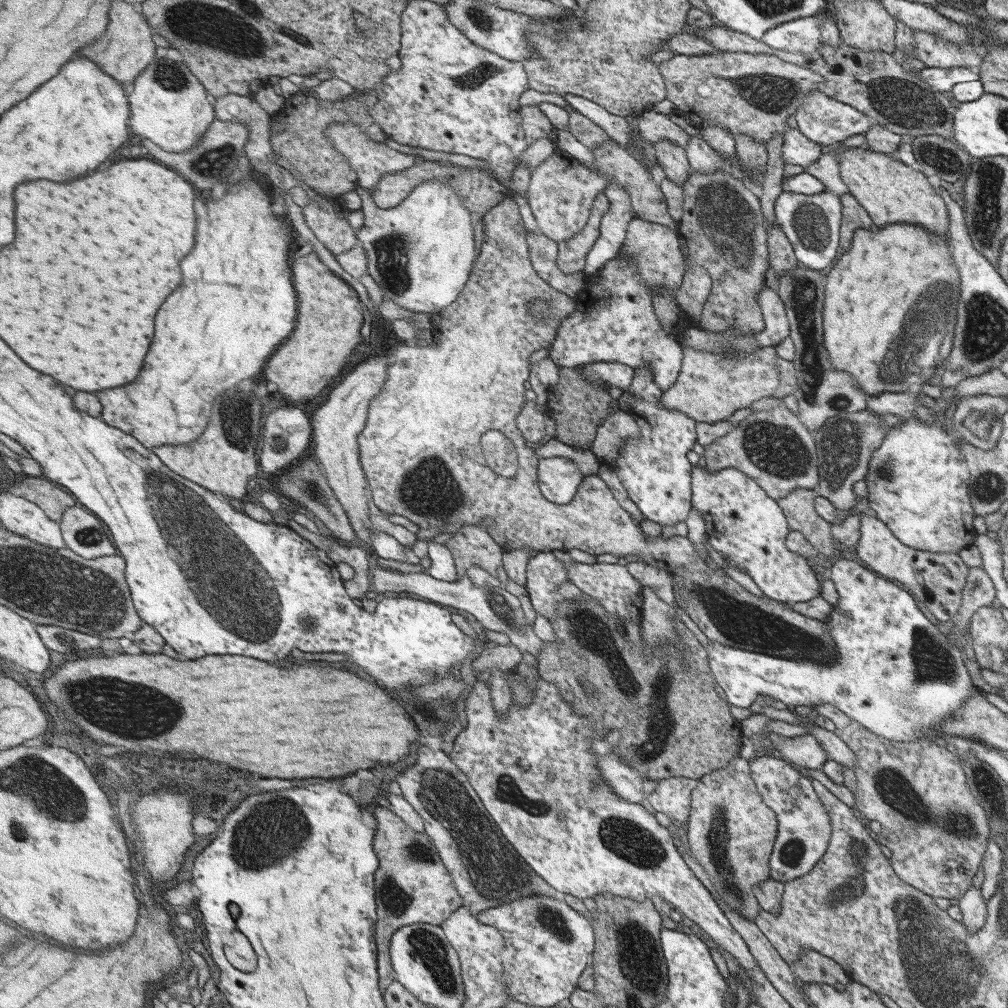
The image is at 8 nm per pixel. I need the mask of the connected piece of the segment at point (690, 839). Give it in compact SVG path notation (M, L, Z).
M733 756L727 766L712 770L697 779L693 794L690 795L691 820L687 823L687 846L689 854L707 872L707 878L719 896L740 915L753 921L760 909L753 888L763 880L770 879L770 854L777 839L778 822L769 806L763 804L762 795L755 790L749 778L747 759Z

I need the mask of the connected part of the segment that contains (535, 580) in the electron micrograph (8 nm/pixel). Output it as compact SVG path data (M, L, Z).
M551 551L540 552L531 557L525 588L529 592L535 612L550 620L556 614L553 611L555 603L562 600L561 595L557 593L557 586L567 581L567 569Z

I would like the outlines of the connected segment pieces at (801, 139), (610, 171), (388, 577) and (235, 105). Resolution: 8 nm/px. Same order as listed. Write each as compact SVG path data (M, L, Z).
M795 126L787 129L782 135L781 156L784 164L794 164L797 166L809 166L815 162L824 148L815 144Z
M603 142L591 152L594 164L583 166L564 151L555 150L555 154L532 173L527 200L541 233L556 243L569 240L585 226L594 198L611 183L617 183L627 191L635 217L676 230L677 223L668 215L666 200L651 178L648 167L643 166L627 148L615 143Z
M378 566L374 567L373 570L369 570L369 576L371 577L371 589L373 592L379 592L381 594L387 591L395 593L412 592L441 606L460 609L461 611L472 614L477 618L478 622L487 629L508 634L512 642L519 647L522 652L529 652L536 657L538 654L541 654L541 650L545 648L545 641L541 640L541 638L535 634L533 625L527 623L525 610L523 610L519 598L507 592L503 586L492 587L489 584L479 586L475 584L467 574L452 582L446 582L437 580L437 578L433 578L433 576L423 572L402 573L396 570L383 569Z
M228 94L216 98L214 104L219 121L237 121L244 123L250 130L250 139L246 144L245 154L248 155L257 175L267 178L271 162L275 162L275 152L271 150L271 116L255 99L254 96Z

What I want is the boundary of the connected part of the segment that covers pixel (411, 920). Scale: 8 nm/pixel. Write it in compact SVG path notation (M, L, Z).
M380 807L376 810L373 819L376 820L376 826L379 828L377 836L375 836L375 850L379 852L379 869L377 872L377 892L379 892L379 918L381 918L381 928L377 924L377 940L379 940L379 974L383 980L383 992L395 982L398 972L393 966L391 957L391 938L400 929L410 924L434 924L441 925L461 907L464 906L464 898L459 894L457 886L455 886L454 877L451 876L450 870L447 869L443 862L442 856L435 848L434 841L431 840L424 832L415 832L413 828L409 828L395 812L390 808Z

